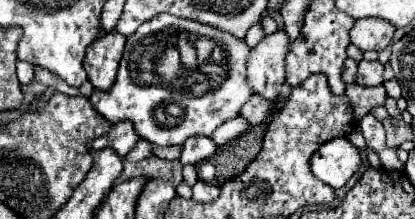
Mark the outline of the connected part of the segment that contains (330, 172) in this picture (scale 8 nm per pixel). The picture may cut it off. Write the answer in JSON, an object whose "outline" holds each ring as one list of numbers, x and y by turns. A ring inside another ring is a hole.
{"outline":[[334,138,324,142,310,162,312,174,332,188,342,188,348,178,358,170,358,166,360,152,346,138]]}

